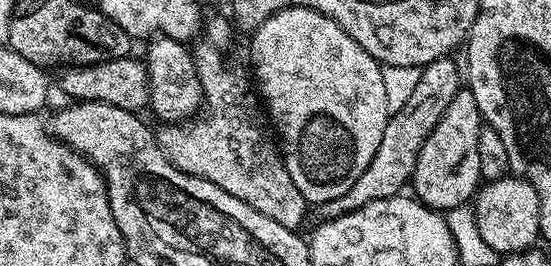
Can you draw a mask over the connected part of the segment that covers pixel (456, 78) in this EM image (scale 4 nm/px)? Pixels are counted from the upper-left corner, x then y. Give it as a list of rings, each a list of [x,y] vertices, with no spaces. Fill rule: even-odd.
[[[446,56],[421,67],[419,84],[415,84],[407,104],[403,104],[399,112],[390,114],[387,128],[383,128],[383,140],[379,140],[379,152],[375,152],[371,164],[363,168],[363,176],[359,176],[359,180],[355,180],[355,184],[351,184],[351,188],[347,188],[343,196],[320,203],[322,219],[338,218],[347,212],[355,212],[363,208],[363,204],[371,204],[371,200],[398,197],[404,191],[401,189],[404,186],[406,189],[410,185],[415,164],[419,160],[419,148],[423,148],[423,140],[431,136],[443,112],[447,112],[447,104],[451,104],[458,90],[462,89],[463,70],[458,63],[456,66],[453,60],[452,57]]]

